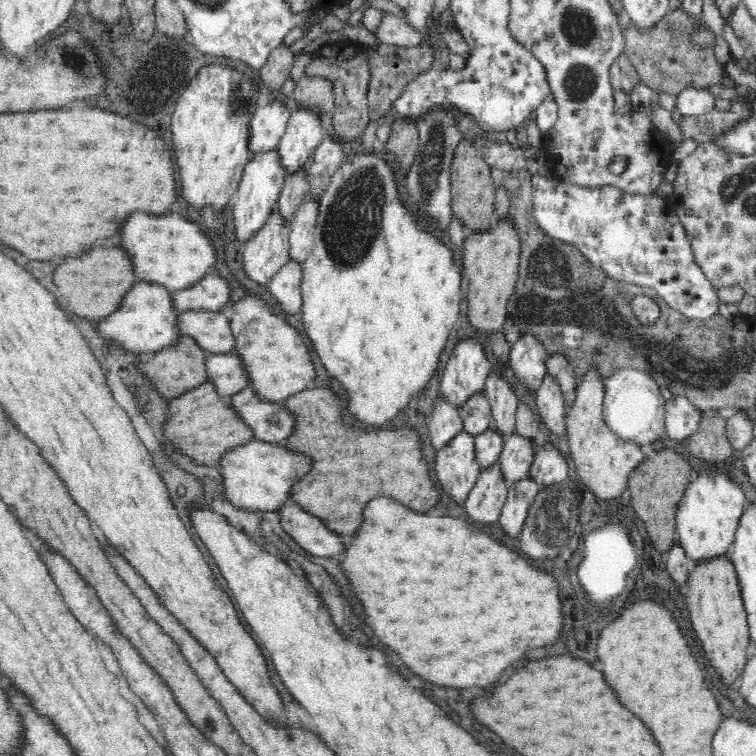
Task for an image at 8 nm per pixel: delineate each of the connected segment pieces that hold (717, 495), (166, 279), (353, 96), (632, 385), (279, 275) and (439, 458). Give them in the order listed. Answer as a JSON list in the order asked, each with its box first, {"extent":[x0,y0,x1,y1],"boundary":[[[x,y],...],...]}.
[{"extent":[676,467,748,566],"boundary":[[[718,467],[693,474],[676,514],[676,539],[694,566],[716,557],[728,556],[741,516],[748,506],[739,484]]]},{"extent":[120,213,217,291],"boundary":[[[173,213],[170,216],[130,214],[120,226],[120,246],[130,254],[137,280],[156,283],[170,291],[192,286],[192,282],[213,271],[217,261],[215,246],[206,236],[204,226]]]},{"extent":[304,37,371,142],"boundary":[[[347,37],[338,41],[324,44],[313,52],[312,60],[304,66],[304,75],[314,78],[322,77],[330,81],[333,86],[333,96],[335,97],[335,114],[333,115],[333,126],[336,135],[335,140],[348,142],[348,140],[358,140],[364,132],[368,122],[369,104],[368,90],[371,77],[371,67],[369,66],[369,54],[371,48],[350,41]]]},{"extent":[602,367,665,448],"boundary":[[[618,367],[608,378],[603,378],[604,402],[602,416],[611,434],[638,447],[652,444],[658,448],[659,440],[665,435],[665,404],[660,393],[660,384],[639,367]]]},{"extent":[266,261,302,323],"boundary":[[[289,261],[266,284],[288,323],[294,322],[296,316],[301,314],[301,280],[302,269],[298,264]]]},{"extent":[436,432,480,504],"boundary":[[[460,432],[448,446],[436,451],[436,478],[442,490],[450,494],[456,504],[464,504],[480,473],[474,454],[474,438]]]}]

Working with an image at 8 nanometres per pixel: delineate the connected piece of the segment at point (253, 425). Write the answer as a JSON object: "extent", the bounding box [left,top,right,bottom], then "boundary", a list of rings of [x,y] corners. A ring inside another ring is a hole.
{"extent":[226,386,294,444],"boundary":[[[250,386],[230,394],[226,403],[236,415],[252,430],[255,441],[280,444],[292,435],[294,419],[280,402],[266,402],[258,399]]]}

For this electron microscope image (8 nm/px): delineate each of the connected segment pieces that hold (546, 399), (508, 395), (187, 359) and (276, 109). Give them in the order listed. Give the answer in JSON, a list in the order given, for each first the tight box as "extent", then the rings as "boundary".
[{"extent":[536,375,566,441],"boundary":[[[545,375],[539,390],[536,391],[536,410],[538,410],[537,416],[542,418],[544,426],[554,436],[560,436],[565,441],[566,412],[564,397],[562,397],[560,386],[550,375]]]},{"extent":[482,368,520,439],"boundary":[[[497,368],[490,371],[482,394],[488,399],[491,406],[492,428],[505,439],[512,436],[512,430],[516,426],[517,406],[520,402],[508,380],[496,371],[498,371]]]},{"extent":[138,335,207,399],"boundary":[[[179,335],[176,342],[172,342],[170,346],[145,355],[138,368],[148,378],[148,382],[152,382],[152,386],[156,388],[156,392],[160,396],[167,399],[176,398],[178,394],[182,394],[186,390],[192,390],[192,388],[196,388],[202,382],[207,381],[206,372],[204,372],[205,356],[206,352],[196,346],[196,341],[192,337]]]},{"extent":[248,96,291,156],"boundary":[[[275,96],[267,105],[257,107],[248,124],[248,152],[250,156],[277,148],[284,136],[291,110]]]}]

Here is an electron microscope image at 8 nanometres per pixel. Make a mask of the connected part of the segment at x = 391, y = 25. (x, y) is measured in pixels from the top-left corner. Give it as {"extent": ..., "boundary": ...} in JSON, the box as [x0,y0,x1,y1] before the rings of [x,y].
{"extent":[374,11,422,46],"boundary":[[[386,11],[386,16],[382,18],[380,26],[374,33],[374,45],[377,44],[394,44],[396,46],[418,46],[422,42],[422,33],[414,31],[407,22],[390,14]]]}

